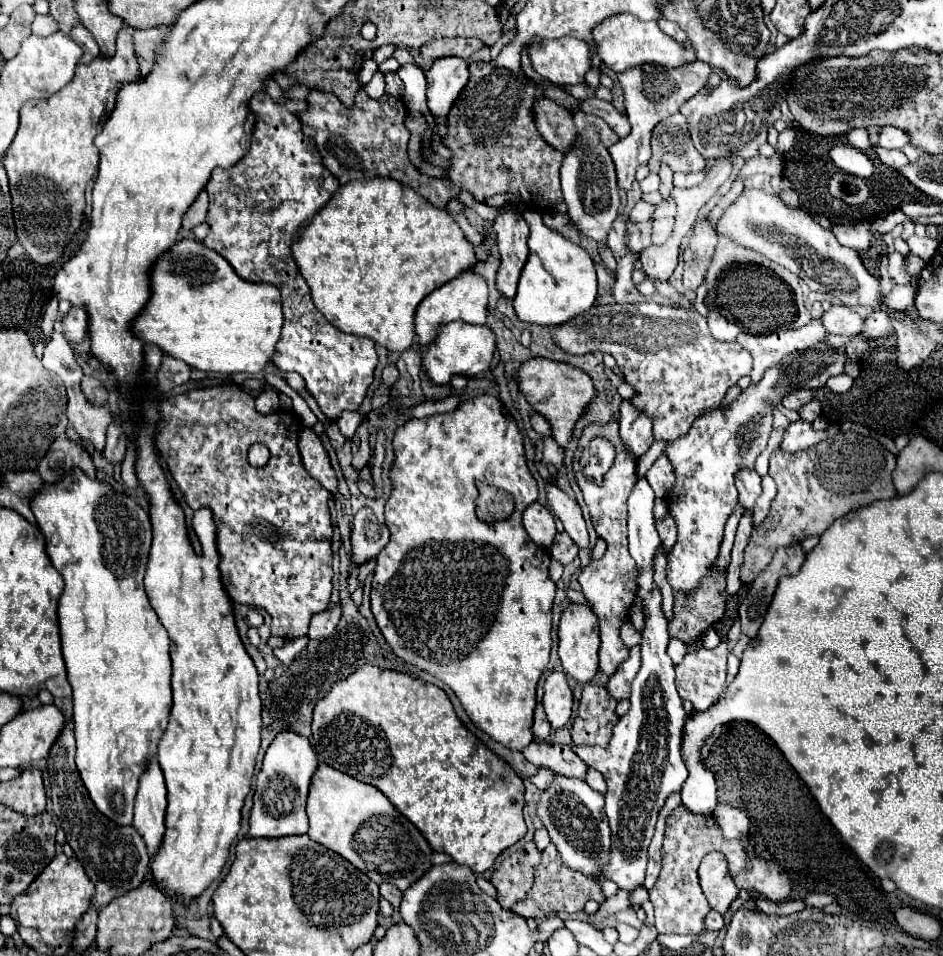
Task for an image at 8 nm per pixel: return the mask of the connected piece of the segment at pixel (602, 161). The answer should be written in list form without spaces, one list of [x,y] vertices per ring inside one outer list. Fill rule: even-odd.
[[[588,127],[586,133],[580,135],[578,141],[574,143],[574,149],[568,151],[568,155],[564,155],[560,179],[562,179],[564,201],[568,205],[568,215],[572,217],[574,227],[598,243],[606,241],[608,231],[620,209],[620,195],[616,185],[614,163],[606,147],[600,145],[598,133],[594,127]]]

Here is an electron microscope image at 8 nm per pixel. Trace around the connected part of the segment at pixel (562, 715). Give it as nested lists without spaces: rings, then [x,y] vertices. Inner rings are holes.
[[[554,671],[548,675],[548,679],[544,683],[542,705],[546,709],[552,729],[562,729],[568,725],[574,699],[572,699],[572,689],[568,687],[564,673]]]

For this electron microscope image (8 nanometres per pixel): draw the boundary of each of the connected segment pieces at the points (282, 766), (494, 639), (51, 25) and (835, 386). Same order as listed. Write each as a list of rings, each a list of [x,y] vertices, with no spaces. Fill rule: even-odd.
[[[284,729],[266,749],[262,769],[256,777],[254,805],[250,811],[250,837],[286,837],[308,831],[306,797],[312,777],[318,769],[318,757],[308,737],[300,737],[292,729]]]
[[[480,395],[472,399],[472,403],[460,403],[454,411],[444,413],[444,415],[432,415],[428,419],[410,419],[402,427],[396,429],[394,433],[394,463],[390,465],[390,481],[392,481],[392,493],[390,499],[386,501],[384,509],[384,519],[386,527],[390,531],[390,541],[386,547],[378,553],[376,557],[376,571],[372,579],[372,613],[374,619],[386,639],[386,643],[392,647],[392,651],[404,659],[406,663],[412,663],[430,675],[438,677],[444,681],[460,699],[462,707],[470,715],[470,719],[492,739],[504,743],[510,749],[524,749],[532,741],[532,715],[536,707],[536,683],[548,665],[548,655],[550,655],[550,627],[552,627],[552,605],[554,605],[554,593],[556,593],[556,583],[548,575],[548,565],[550,565],[550,555],[548,549],[534,545],[528,539],[528,533],[522,527],[522,513],[524,509],[536,501],[538,497],[538,487],[534,477],[528,471],[526,465],[526,455],[524,455],[524,445],[522,445],[522,433],[518,429],[516,419],[504,411],[504,403],[498,397],[492,395]],[[476,481],[488,483],[496,489],[504,489],[514,497],[514,513],[496,523],[484,523],[476,517]]]
[[[36,15],[34,23],[32,23],[32,33],[34,35],[46,37],[46,35],[52,35],[56,31],[58,31],[58,23],[54,21],[52,15]]]
[[[842,373],[842,375],[834,375],[834,377],[830,377],[830,379],[826,381],[826,387],[832,389],[834,393],[845,393],[851,389],[853,383],[853,378],[846,373]]]

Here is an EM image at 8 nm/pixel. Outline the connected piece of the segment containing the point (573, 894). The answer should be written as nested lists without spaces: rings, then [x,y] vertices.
[[[550,843],[550,845],[542,851],[542,863],[538,865],[536,879],[534,879],[534,885],[532,885],[530,893],[526,895],[524,901],[516,903],[516,905],[512,907],[512,911],[518,913],[518,915],[522,915],[522,917],[544,919],[544,917],[554,915],[554,913],[560,913],[560,911],[564,911],[564,913],[582,911],[582,909],[584,909],[584,903],[586,903],[588,899],[594,899],[594,901],[602,903],[606,897],[604,897],[604,893],[600,891],[600,887],[598,887],[592,879],[584,877],[582,873],[576,873],[576,871],[568,869],[568,867],[560,861],[560,853],[558,853],[556,845]]]

